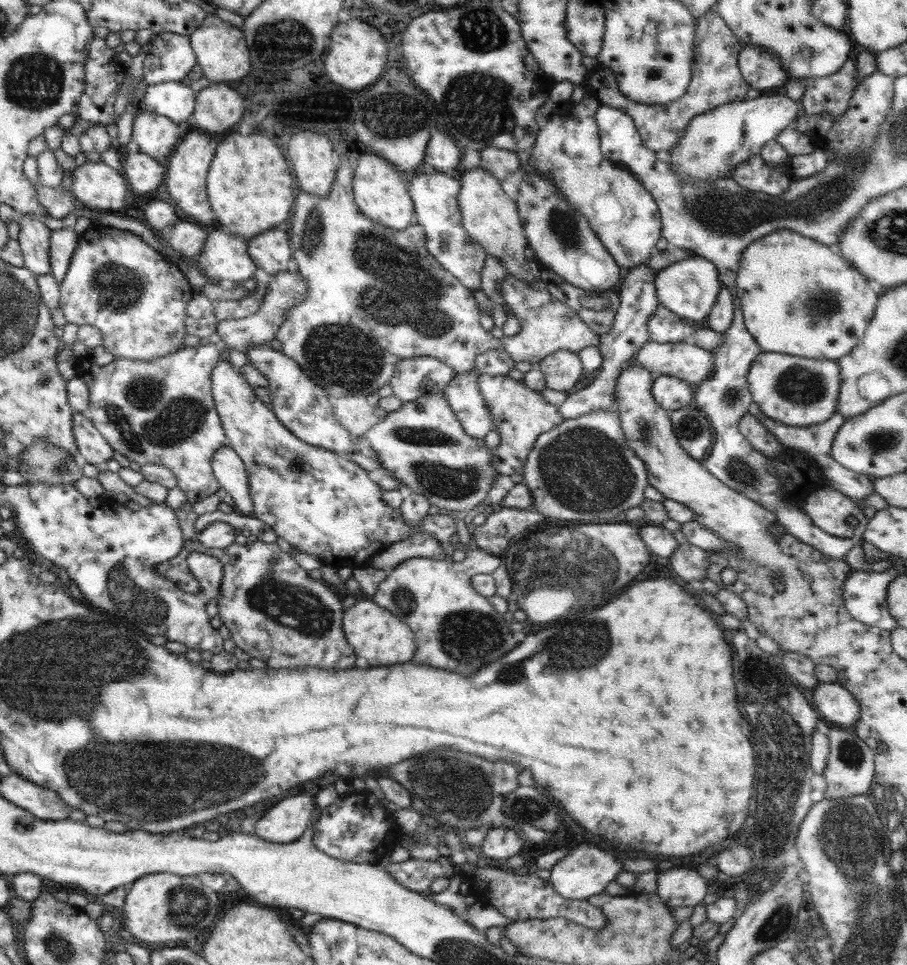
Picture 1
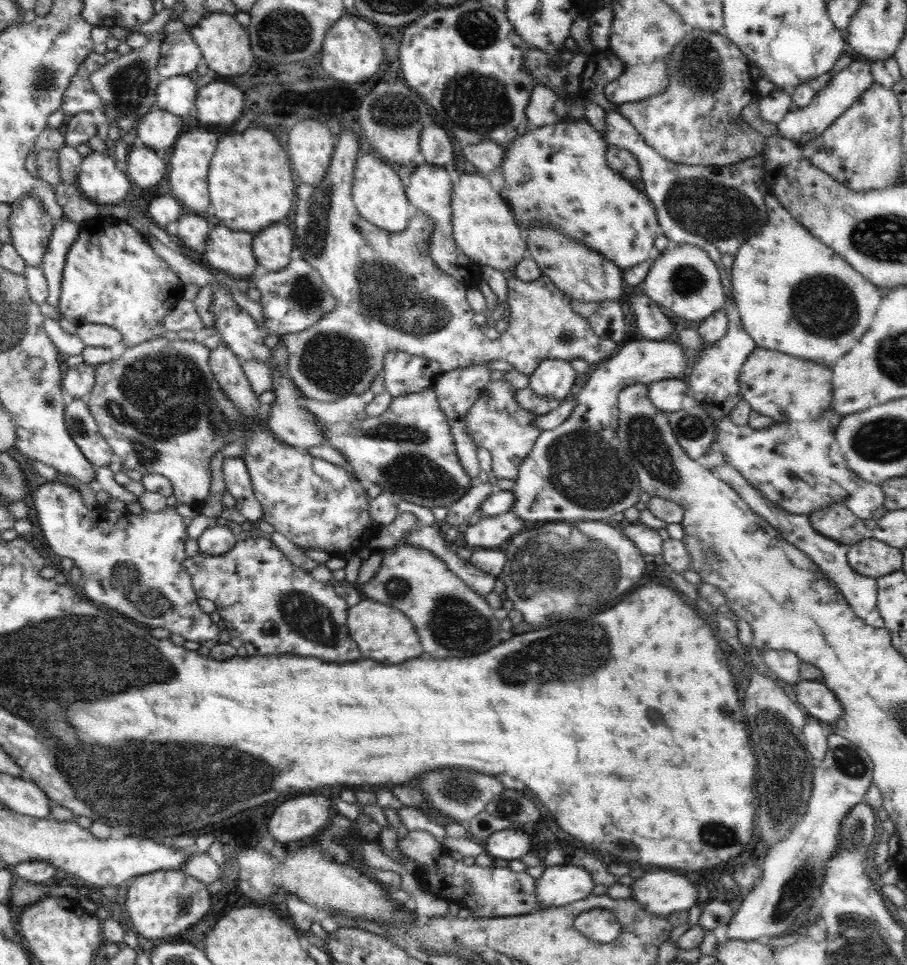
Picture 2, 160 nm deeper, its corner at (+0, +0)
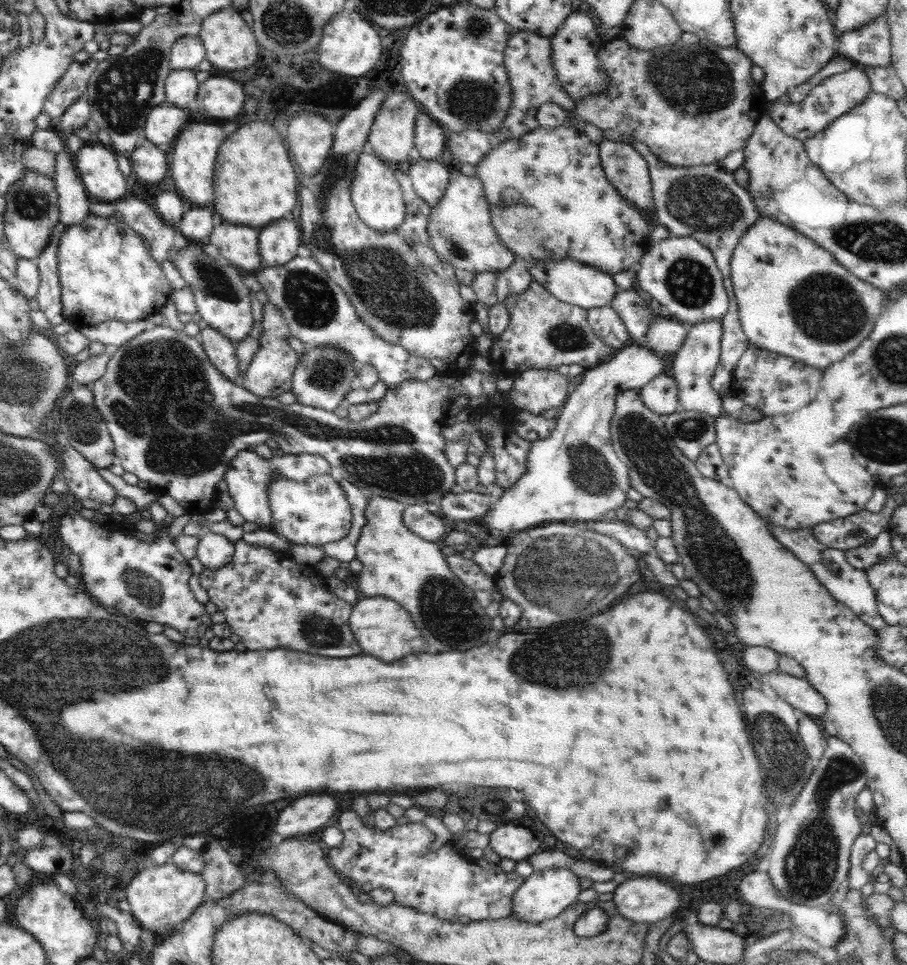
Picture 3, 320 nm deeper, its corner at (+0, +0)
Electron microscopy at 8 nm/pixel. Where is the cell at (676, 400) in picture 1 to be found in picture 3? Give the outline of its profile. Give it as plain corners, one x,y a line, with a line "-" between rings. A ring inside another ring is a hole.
669,373
656,376
638,391
646,408
663,417
681,409
676,381

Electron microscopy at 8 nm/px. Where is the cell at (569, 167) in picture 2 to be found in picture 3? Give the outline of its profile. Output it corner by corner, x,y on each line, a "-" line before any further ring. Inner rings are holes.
539,126
534,131
524,134
522,137
510,139
500,144
498,148
493,148
486,154
486,158
482,158
476,165
475,177
480,179
482,185
484,185
484,195
486,195
488,210
491,210
491,221
493,222
496,234
501,243
510,252
514,253
518,259
524,260
526,256
530,256
533,262
542,262
547,256
553,258
571,258
571,260
583,262
583,264
613,275
617,272
636,268
639,260
653,245
653,241
651,240
651,231
654,228
653,219
648,217
646,213
641,212
641,210
634,208
629,202
623,200
622,195
610,184
610,181
604,175
604,170
600,163
599,146
589,139
584,132
576,127
560,126
558,128
546,128

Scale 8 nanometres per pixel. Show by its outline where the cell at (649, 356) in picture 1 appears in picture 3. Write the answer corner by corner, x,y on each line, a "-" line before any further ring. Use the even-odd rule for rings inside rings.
633,343
615,351
608,362
587,368
584,378
576,389
568,394
566,402
560,406
556,416
556,426
546,438
531,442
527,458
526,472
518,482
504,490
497,503
492,505
482,517
488,531
518,532
540,526
544,522
560,522
560,520
598,520
602,514
608,518
612,513
624,506
626,492
632,487
627,466
614,452
610,440
610,421
615,413
614,400
618,393
627,390
639,390
656,376
668,374
668,356
660,356
645,345

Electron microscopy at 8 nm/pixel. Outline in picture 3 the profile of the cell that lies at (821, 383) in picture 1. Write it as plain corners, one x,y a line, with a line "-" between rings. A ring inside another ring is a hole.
748,345
733,370
733,396
764,416
799,411
816,398
823,371
793,358

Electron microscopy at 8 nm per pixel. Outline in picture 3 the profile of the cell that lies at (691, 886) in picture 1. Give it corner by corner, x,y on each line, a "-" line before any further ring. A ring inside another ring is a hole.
629,876
613,892
613,901
620,916
651,924
668,918
680,906
680,894
654,878

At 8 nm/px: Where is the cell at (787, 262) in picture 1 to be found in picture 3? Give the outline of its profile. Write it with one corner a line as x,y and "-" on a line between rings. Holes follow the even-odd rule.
765,216
744,232
733,250
731,283
738,318
750,344
821,370
833,362
840,362
872,332
885,298
879,288
856,278
810,238

